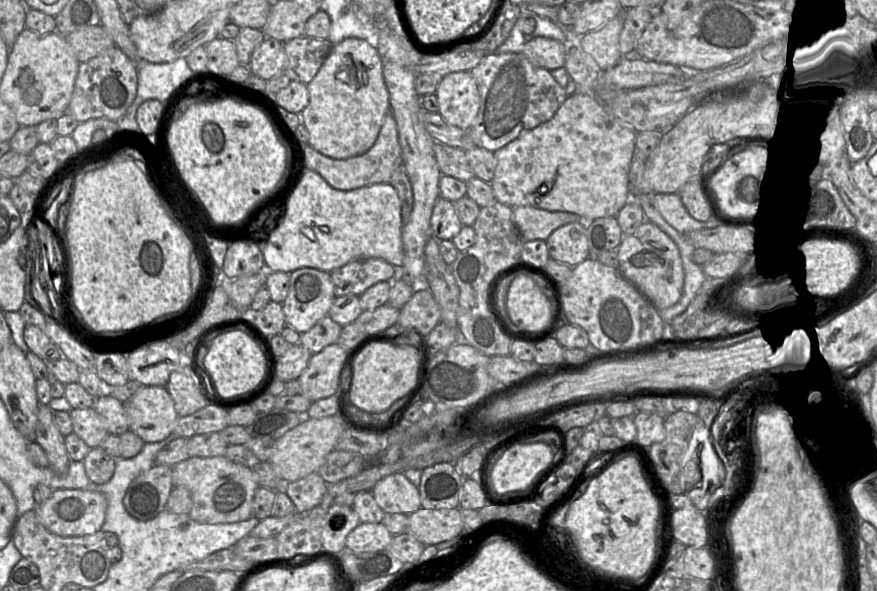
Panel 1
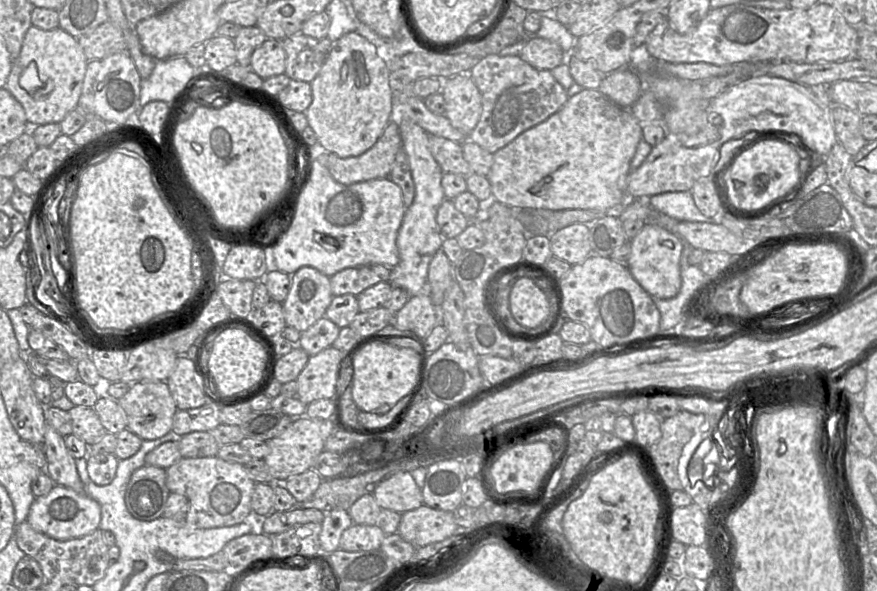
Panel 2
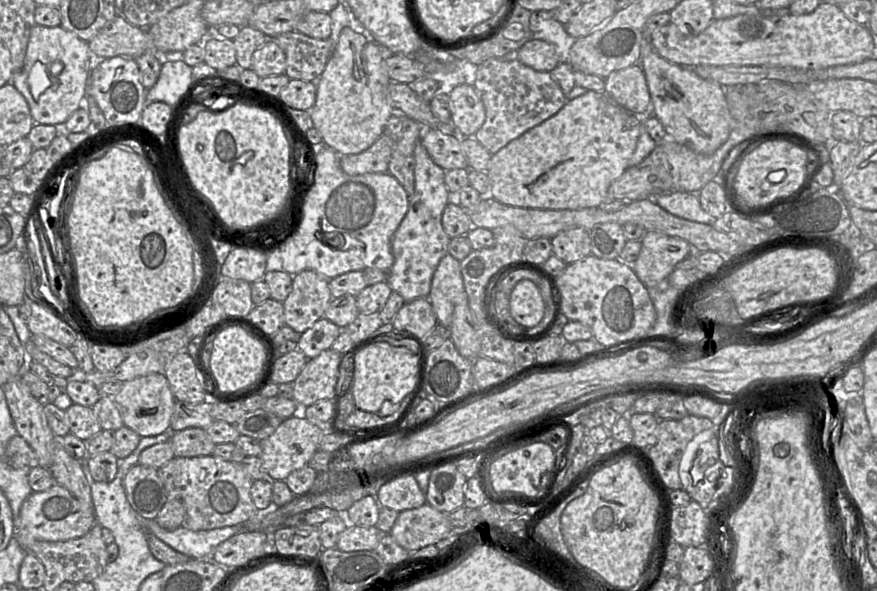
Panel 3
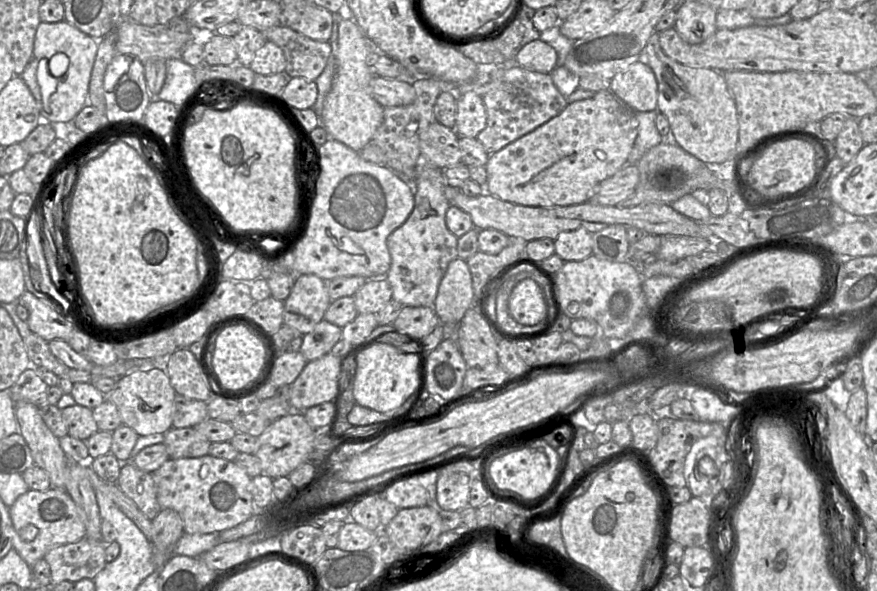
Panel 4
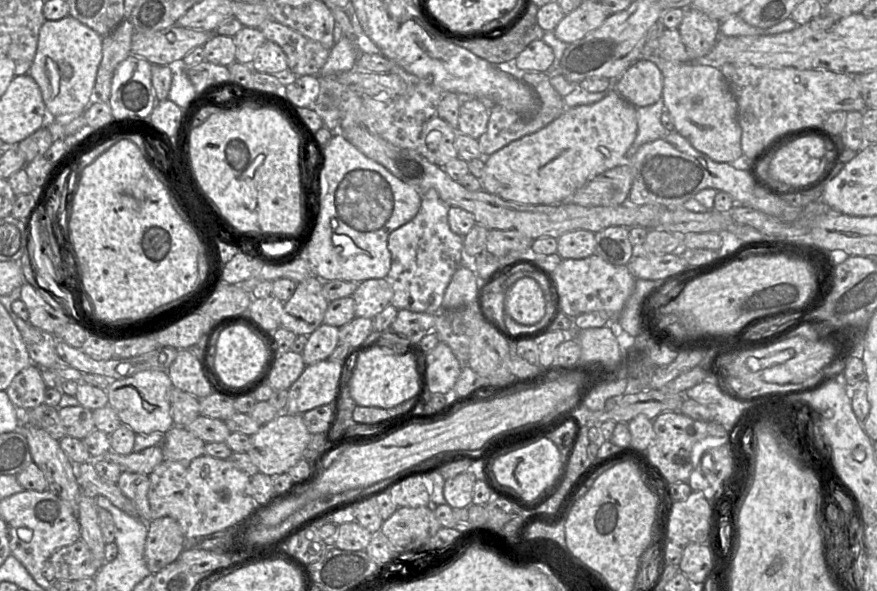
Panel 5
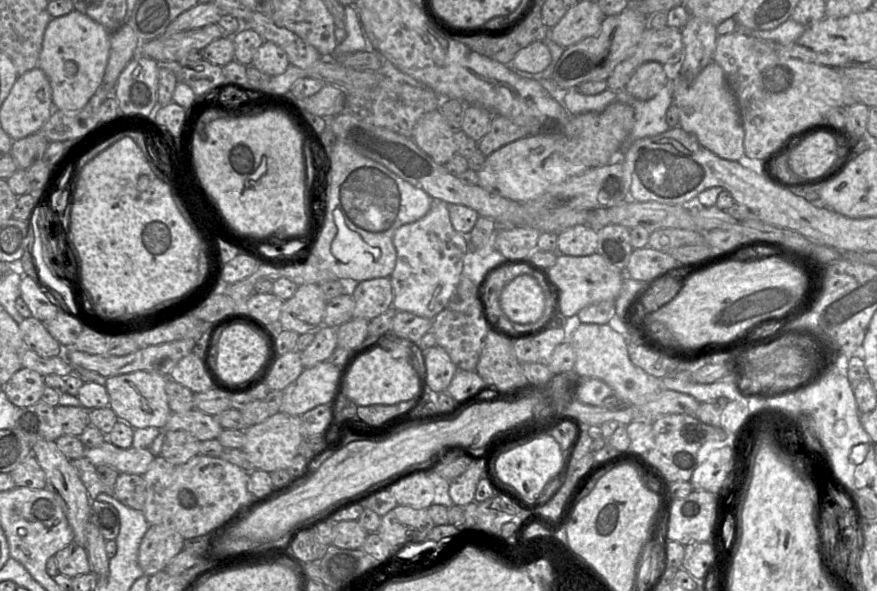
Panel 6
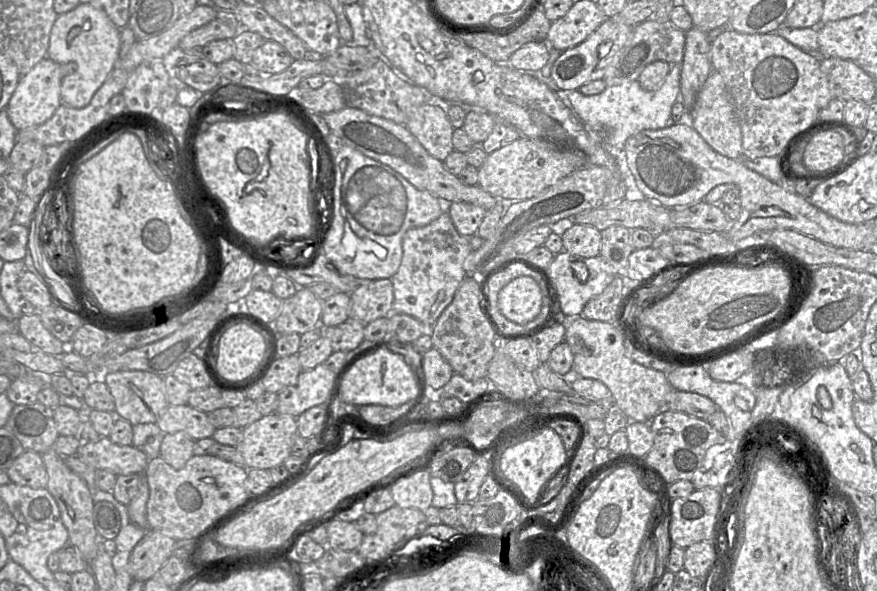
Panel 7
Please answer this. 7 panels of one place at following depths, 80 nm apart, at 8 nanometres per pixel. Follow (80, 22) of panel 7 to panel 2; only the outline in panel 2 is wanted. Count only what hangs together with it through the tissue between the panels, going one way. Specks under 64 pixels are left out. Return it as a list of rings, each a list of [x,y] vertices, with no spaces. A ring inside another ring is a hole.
[[[32,25],[24,36],[19,57],[13,60],[4,88],[22,105],[30,127],[50,123],[60,124],[77,108],[87,64],[88,59],[77,38],[60,27],[42,30]],[[29,65],[36,66],[41,86],[33,87],[29,83],[23,84],[23,88],[20,86],[20,76]]]

